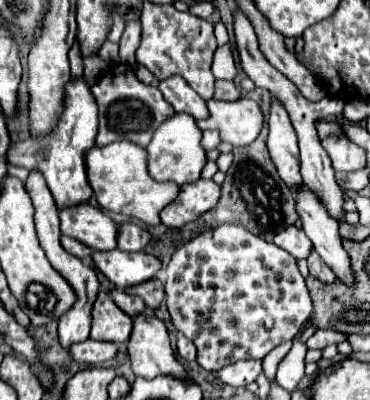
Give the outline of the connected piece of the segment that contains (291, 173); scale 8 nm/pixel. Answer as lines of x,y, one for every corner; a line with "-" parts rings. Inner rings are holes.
273,99
271,103
267,147
281,179
285,179
289,187
297,189
303,183
299,175
297,135
293,131
293,125
289,123
289,117
285,115
285,109
281,109
281,103
277,103
277,99

